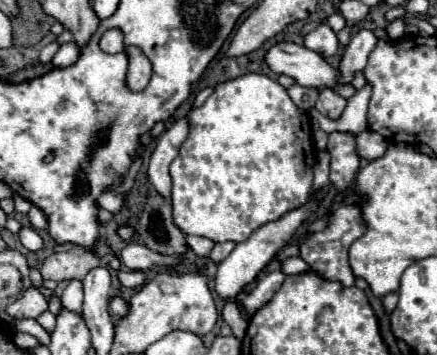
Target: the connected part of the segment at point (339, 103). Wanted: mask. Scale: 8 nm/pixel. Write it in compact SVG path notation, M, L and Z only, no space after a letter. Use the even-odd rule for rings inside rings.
M323 89L319 93L319 99L317 99L315 109L321 111L329 119L339 119L341 113L343 113L343 109L345 109L345 105L347 105L347 99L339 97L333 89Z

